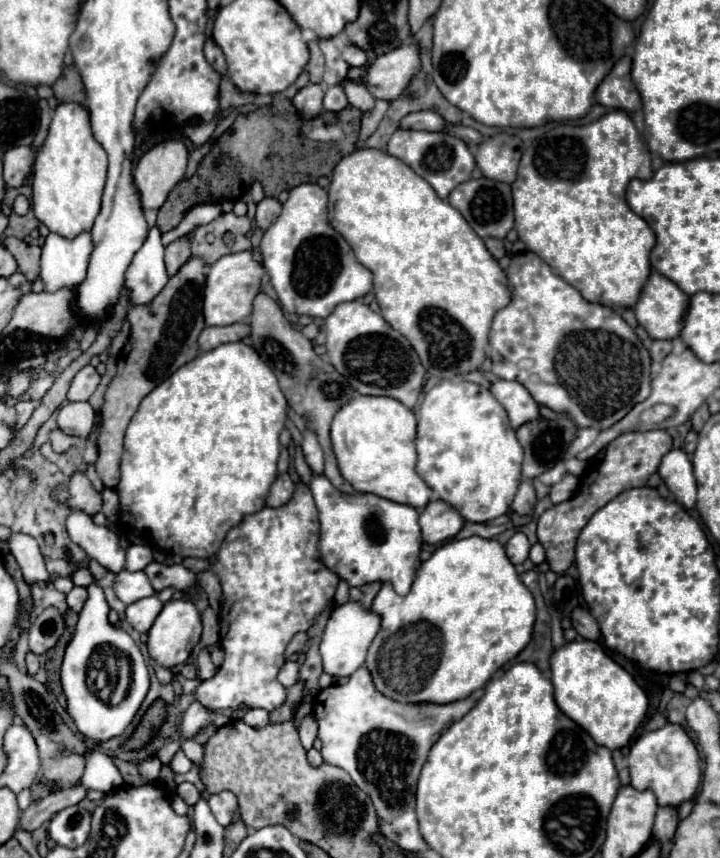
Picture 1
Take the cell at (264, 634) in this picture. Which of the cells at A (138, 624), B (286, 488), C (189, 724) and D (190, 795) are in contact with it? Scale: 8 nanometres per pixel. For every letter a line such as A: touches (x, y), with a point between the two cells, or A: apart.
A: apart
B: touches (284, 503)
C: touches (201, 705)
D: apart

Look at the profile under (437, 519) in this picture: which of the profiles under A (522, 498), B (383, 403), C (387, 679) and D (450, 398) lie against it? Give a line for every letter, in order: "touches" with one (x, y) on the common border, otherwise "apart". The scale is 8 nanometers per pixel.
A: apart
B: touches (425, 506)
C: touches (444, 542)
D: touches (451, 507)

